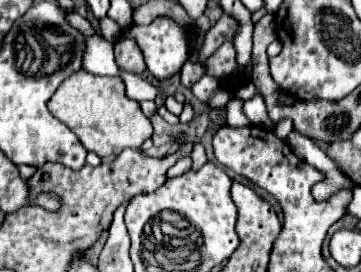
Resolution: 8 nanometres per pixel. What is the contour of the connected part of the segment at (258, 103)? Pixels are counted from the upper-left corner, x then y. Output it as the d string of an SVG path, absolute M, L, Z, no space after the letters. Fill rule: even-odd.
M256 93L256 97L244 101L244 113L248 115L248 119L250 119L254 125L262 125L262 127L274 131L274 125L272 125L272 121L268 119L268 111L266 111L264 97L262 97L260 93Z

